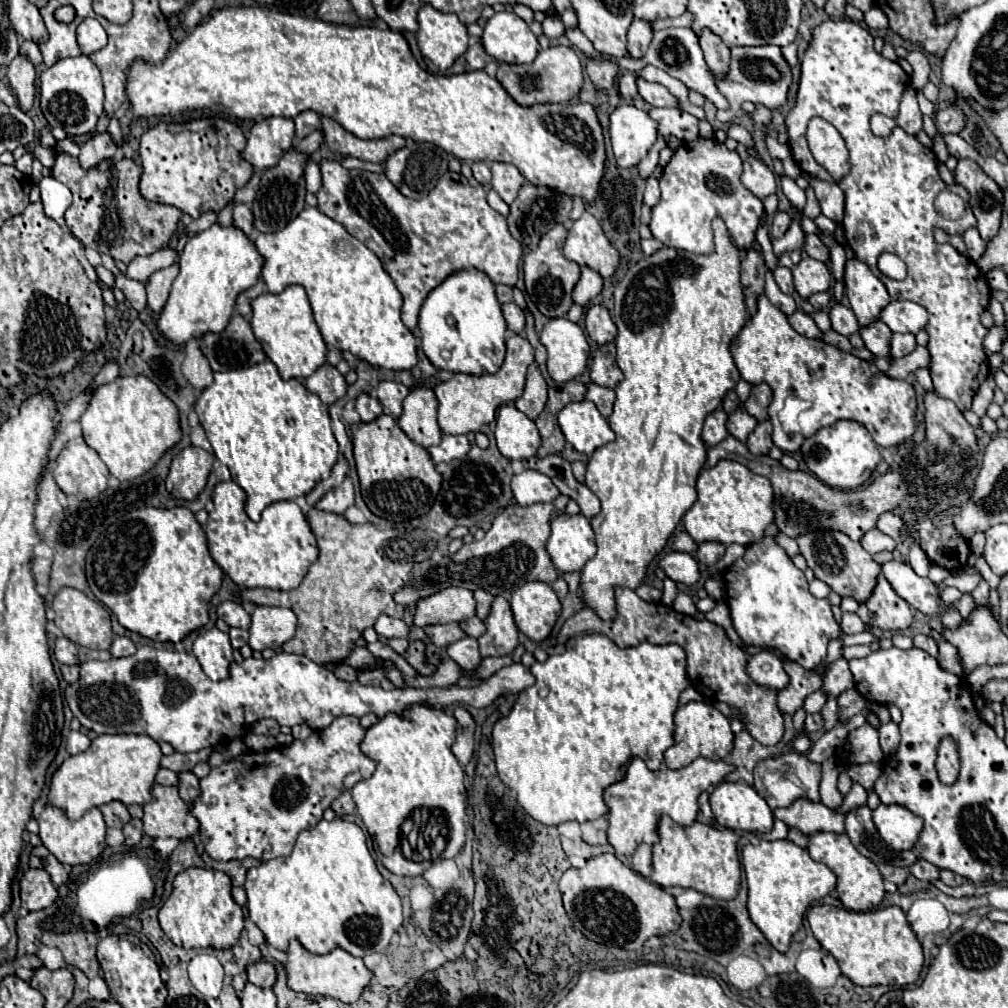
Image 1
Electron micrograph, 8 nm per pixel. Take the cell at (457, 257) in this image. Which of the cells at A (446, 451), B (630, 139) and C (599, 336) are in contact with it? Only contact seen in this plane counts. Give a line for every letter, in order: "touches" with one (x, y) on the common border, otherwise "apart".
A: apart
B: apart
C: apart

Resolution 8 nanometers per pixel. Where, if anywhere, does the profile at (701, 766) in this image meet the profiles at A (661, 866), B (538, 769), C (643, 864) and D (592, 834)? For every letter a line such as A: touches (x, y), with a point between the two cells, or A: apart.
A: touches (673, 821)
B: touches (623, 778)
C: touches (639, 844)
D: touches (606, 829)

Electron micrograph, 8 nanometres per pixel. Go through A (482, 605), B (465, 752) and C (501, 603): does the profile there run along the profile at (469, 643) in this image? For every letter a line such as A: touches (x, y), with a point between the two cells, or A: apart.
A: apart
B: apart
C: touches (479, 649)

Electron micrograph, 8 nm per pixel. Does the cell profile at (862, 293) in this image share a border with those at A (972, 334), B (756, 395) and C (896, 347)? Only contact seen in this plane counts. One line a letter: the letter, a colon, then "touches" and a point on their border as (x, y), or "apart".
A: touches (875, 275)
B: apart
C: apart

